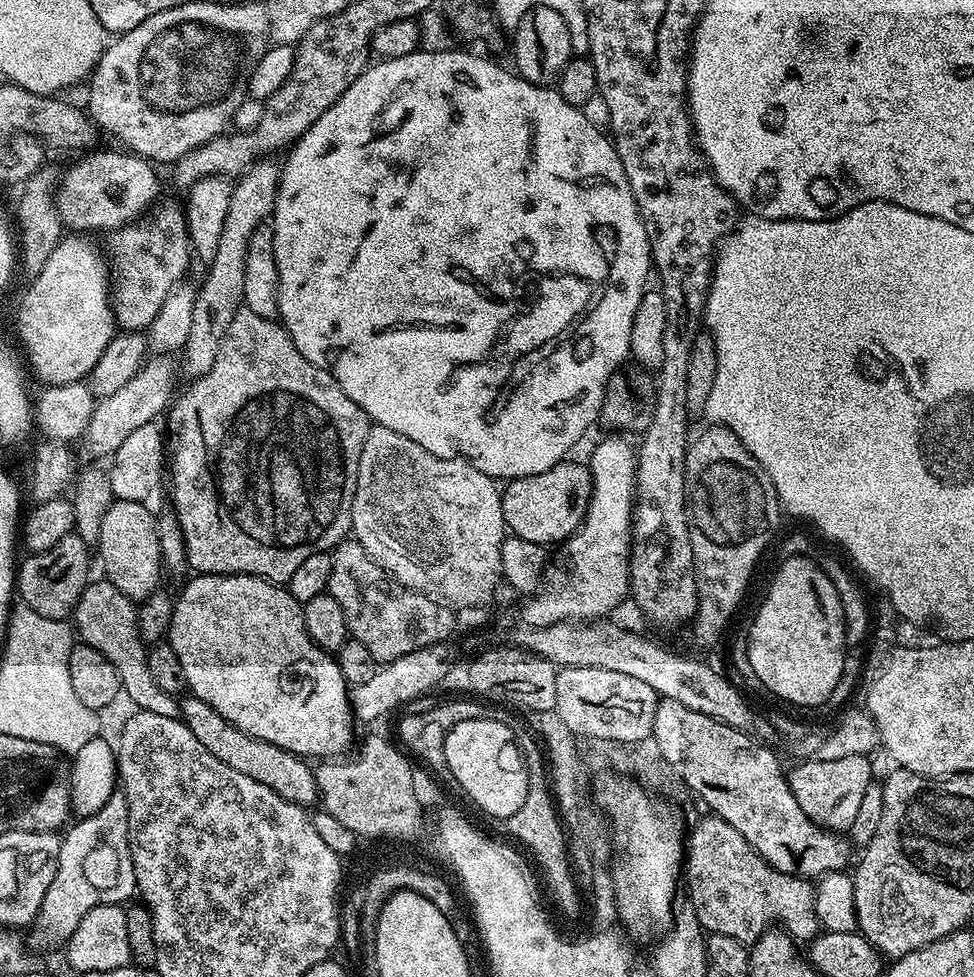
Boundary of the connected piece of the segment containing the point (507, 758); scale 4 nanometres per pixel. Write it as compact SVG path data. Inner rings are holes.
M474 718L460 721L449 730L445 738L445 758L449 764L449 777L485 812L500 822L507 822L526 802L528 766L521 744L510 728L502 722Z

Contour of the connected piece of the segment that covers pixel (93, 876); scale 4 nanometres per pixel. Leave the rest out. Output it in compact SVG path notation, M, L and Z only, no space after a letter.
M123 791L113 792L102 810L77 821L63 833L54 882L50 882L50 890L46 890L46 898L42 898L42 906L30 928L28 940L36 948L63 945L94 906L123 905L137 895L134 862L128 845L128 807Z

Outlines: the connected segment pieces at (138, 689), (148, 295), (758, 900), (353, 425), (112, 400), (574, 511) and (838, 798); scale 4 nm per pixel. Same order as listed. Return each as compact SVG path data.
M100 578L98 582L89 583L84 593L78 598L74 613L74 632L83 643L90 645L98 654L102 654L118 670L120 687L123 695L139 711L159 714L165 718L181 719L180 700L168 696L158 686L154 686L154 678L146 671L146 645L140 639L136 625L137 605L122 594L122 590L114 587L109 580Z
M170 202L159 203L149 218L151 223L144 224L146 221L139 220L126 227L113 229L109 233L106 254L112 269L113 312L117 327L123 331L145 331L152 324L163 302L176 285L185 279L184 274L190 264L190 258L192 259L188 225L185 222L183 207L179 203L177 205Z
M704 814L692 833L687 833L686 884L687 880L687 899L692 901L694 914L705 933L717 932L744 940L744 924L751 920L760 924L777 920L777 925L797 942L811 942L822 931L814 910L813 885L803 876L774 870L730 822L718 815Z
M242 307L238 310L238 314L234 314L234 322L230 322L230 330L226 330L226 338L222 342L222 346L218 350L218 358L214 358L214 366L210 366L210 370L205 376L198 377L197 380L191 381L187 385L189 388L184 393L179 393L178 399L175 401L176 408L176 449L170 452L170 480L172 476L172 500L176 503L174 515L176 521L182 526L182 534L184 535L184 545L186 546L187 567L196 574L205 576L256 576L260 580L268 580L271 584L287 585L288 579L294 574L294 570L298 570L298 566L302 566L302 562L306 562L306 558L310 558L310 554L318 554L319 552L331 552L337 544L351 533L352 530L352 507L354 506L354 494L356 493L356 483L358 482L358 462L362 458L362 446L368 437L368 429L370 421L366 413L358 406L358 402L354 402L346 394L346 390L342 390L342 386L338 386L338 382L326 370L322 370L318 366L314 366L314 362L310 362L306 358L302 358L302 354L298 350L298 346L294 346L294 342L290 338L290 334L284 328L284 325L276 320L267 320L258 314L254 314L254 310Z
M168 354L153 355L138 370L138 374L134 374L134 378L126 382L126 386L121 386L114 394L97 399L94 414L90 414L90 422L78 444L79 455L83 459L85 456L85 461L100 462L103 456L115 457L116 451L131 441L128 440L131 436L133 439L140 429L149 427L155 421L152 419L162 415L168 403L168 407L173 403L174 393L177 391L178 364L172 360L173 357Z
M565 458L562 463L550 466L550 470L542 470L542 474L530 474L503 485L502 518L511 535L545 546L563 545L572 539L592 501L592 469L587 463L579 464L572 459Z
M851 756L850 758L834 758L834 762L822 762L811 758L805 759L805 764L800 764L796 769L787 773L788 785L798 800L798 806L810 818L822 828L827 828L837 834L847 833L849 826L854 822L858 814L858 805L862 802L862 797L866 795L866 786L874 783L872 776L872 760L866 756Z

